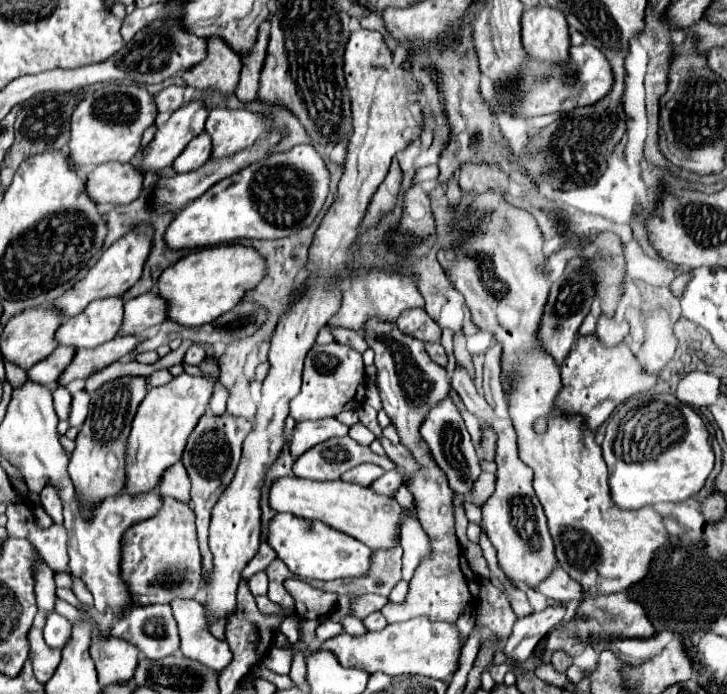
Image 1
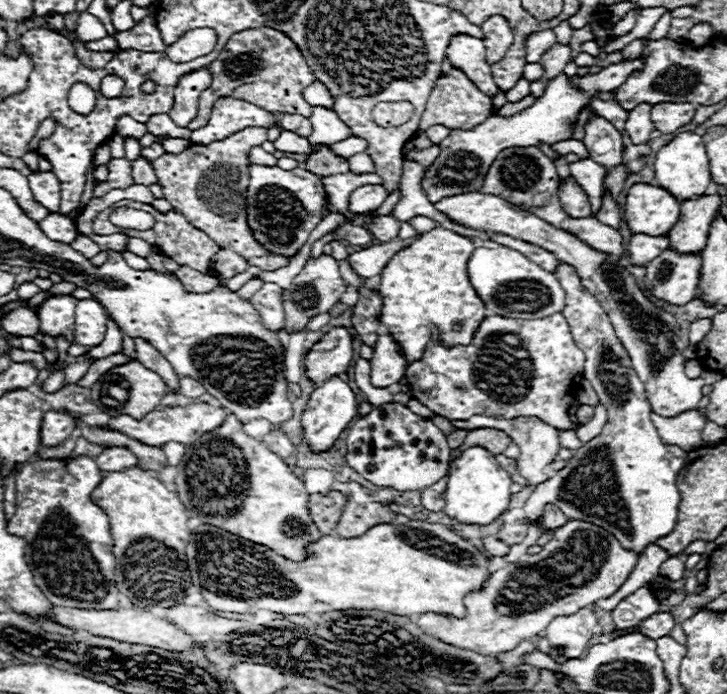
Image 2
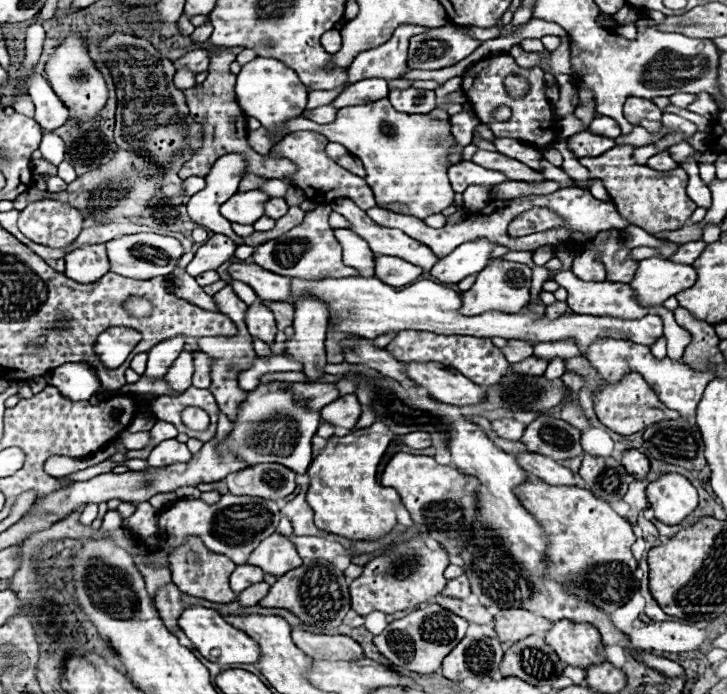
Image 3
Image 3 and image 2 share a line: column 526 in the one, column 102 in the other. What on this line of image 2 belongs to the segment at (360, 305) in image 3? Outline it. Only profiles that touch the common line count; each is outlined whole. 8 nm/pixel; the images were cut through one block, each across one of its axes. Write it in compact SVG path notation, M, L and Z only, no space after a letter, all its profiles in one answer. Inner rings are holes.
M80 300L74 320L74 344L94 348L106 334L106 310L96 300Z

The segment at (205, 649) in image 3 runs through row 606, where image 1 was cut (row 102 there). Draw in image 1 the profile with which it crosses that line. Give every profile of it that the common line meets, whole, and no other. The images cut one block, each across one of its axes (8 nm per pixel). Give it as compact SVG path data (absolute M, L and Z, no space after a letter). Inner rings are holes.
M188 102L186 106L178 108L168 122L160 124L154 136L154 142L144 152L142 172L146 170L166 170L172 162L182 154L192 138L204 132L204 124L210 110L204 102Z

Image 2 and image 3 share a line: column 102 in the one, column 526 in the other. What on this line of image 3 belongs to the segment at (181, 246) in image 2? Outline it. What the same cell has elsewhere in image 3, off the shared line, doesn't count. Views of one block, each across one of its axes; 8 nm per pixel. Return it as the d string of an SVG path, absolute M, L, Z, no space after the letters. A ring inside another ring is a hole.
M530 208L530 212L526 210L510 222L508 234L510 236L526 236L526 234L542 232L542 230L552 230L558 226L564 226L564 220L558 214L554 214L554 210Z

